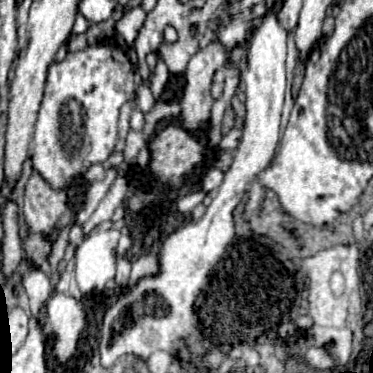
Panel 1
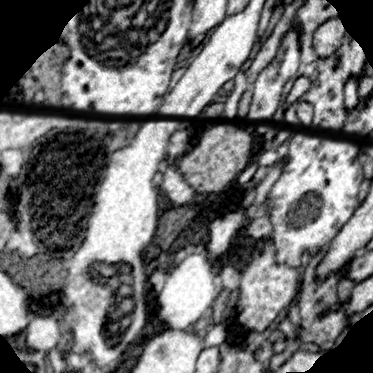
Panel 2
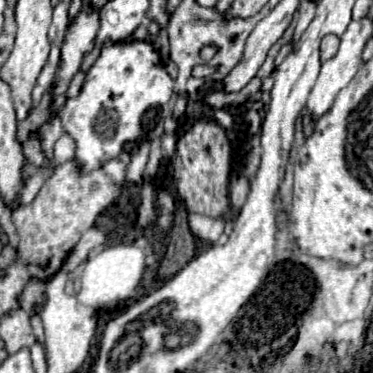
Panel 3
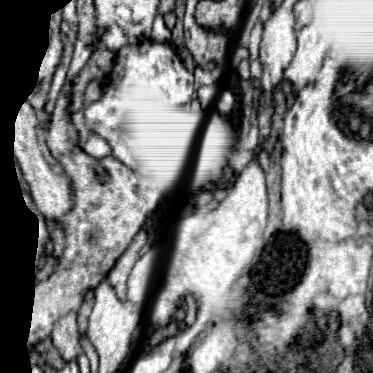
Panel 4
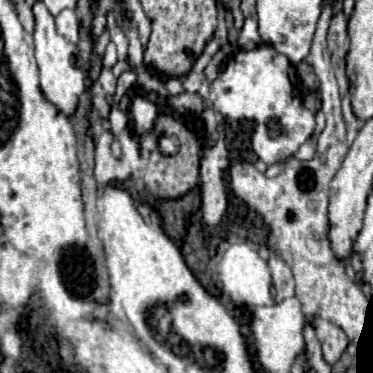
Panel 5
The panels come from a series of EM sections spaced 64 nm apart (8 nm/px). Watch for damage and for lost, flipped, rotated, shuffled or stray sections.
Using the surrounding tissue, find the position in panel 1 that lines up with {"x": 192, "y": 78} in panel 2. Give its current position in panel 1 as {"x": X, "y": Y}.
{"x": 274, "y": 105}

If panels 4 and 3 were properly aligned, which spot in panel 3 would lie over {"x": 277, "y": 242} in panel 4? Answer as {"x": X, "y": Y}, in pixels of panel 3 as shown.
{"x": 282, "y": 273}

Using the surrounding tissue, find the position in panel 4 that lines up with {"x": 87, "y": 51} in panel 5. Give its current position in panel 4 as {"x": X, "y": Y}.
{"x": 280, "y": 39}

